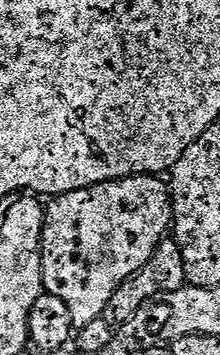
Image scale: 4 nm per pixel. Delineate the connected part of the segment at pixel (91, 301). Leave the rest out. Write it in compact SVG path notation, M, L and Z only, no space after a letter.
M155 174L149 176L126 176L123 180L101 182L97 186L89 186L88 188L71 192L68 196L54 197L46 205L45 219L43 221L43 286L47 294L55 295L65 302L65 305L69 308L72 326L75 330L87 328L94 320L98 321L102 317L105 306L109 306L109 298L113 298L113 294L119 289L121 284L126 280L130 280L132 276L136 276L146 266L149 258L154 254L156 246L159 245L160 240L168 235L169 229L173 224L171 194L168 185L164 181L162 184L159 180L162 179Z

